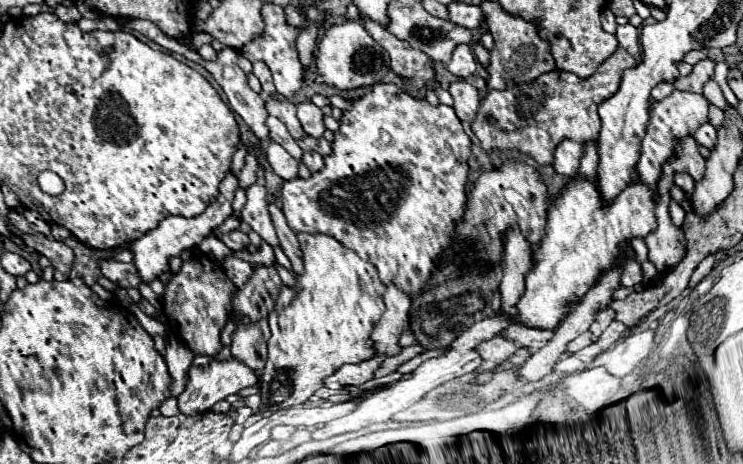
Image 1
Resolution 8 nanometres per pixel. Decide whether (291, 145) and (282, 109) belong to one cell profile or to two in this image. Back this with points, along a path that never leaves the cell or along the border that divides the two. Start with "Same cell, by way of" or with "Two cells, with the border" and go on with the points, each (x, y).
Two cells, with the border (267, 113), (270, 113), (272, 116), (278, 118), (280, 122), (283, 122), (284, 126), (288, 129), (288, 132), (290, 132), (290, 134), (298, 141)

